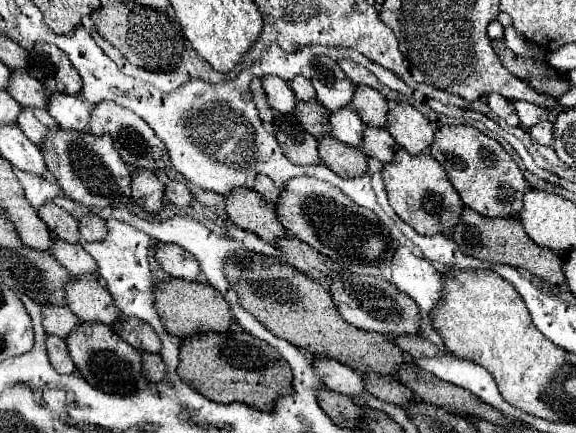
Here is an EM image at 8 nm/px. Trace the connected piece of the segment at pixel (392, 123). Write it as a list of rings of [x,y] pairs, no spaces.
[[[397,102],[387,112],[385,128],[393,136],[393,140],[405,148],[409,154],[425,152],[433,142],[433,124],[411,104]]]

